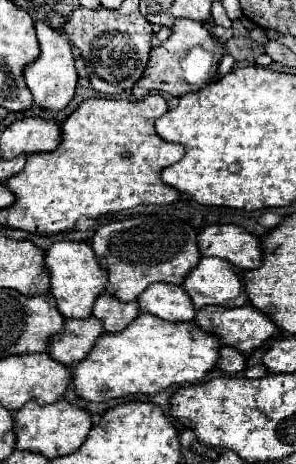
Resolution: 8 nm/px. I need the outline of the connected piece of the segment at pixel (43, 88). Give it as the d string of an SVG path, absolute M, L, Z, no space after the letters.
M37 22L35 28L37 28L41 54L35 62L25 66L25 70L23 70L25 84L27 84L27 88L33 96L33 106L59 112L71 102L71 98L75 94L75 84L77 84L77 70L75 70L75 64L73 64L71 46L69 46L69 40L65 38L65 34L49 28L47 24Z

